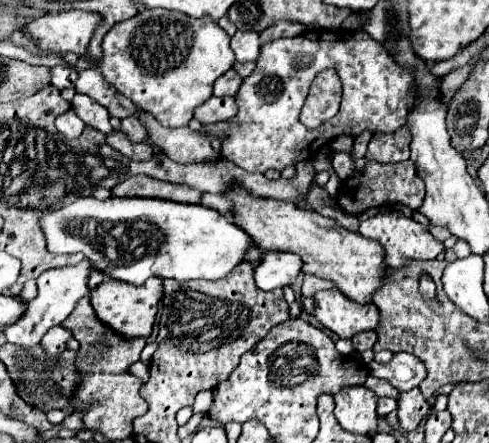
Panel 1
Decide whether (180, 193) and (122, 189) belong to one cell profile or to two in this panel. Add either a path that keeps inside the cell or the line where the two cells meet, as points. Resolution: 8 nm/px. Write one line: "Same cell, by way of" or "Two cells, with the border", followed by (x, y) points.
Same cell, by way of (151, 192)

